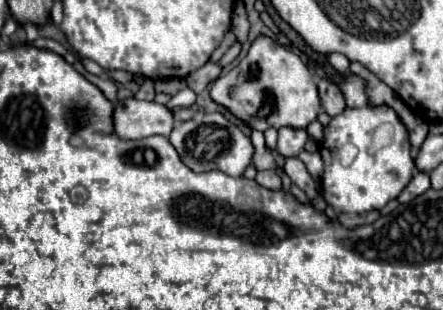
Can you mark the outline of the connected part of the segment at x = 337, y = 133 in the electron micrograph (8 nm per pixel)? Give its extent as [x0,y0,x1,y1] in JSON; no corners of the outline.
[319,107,415,215]

